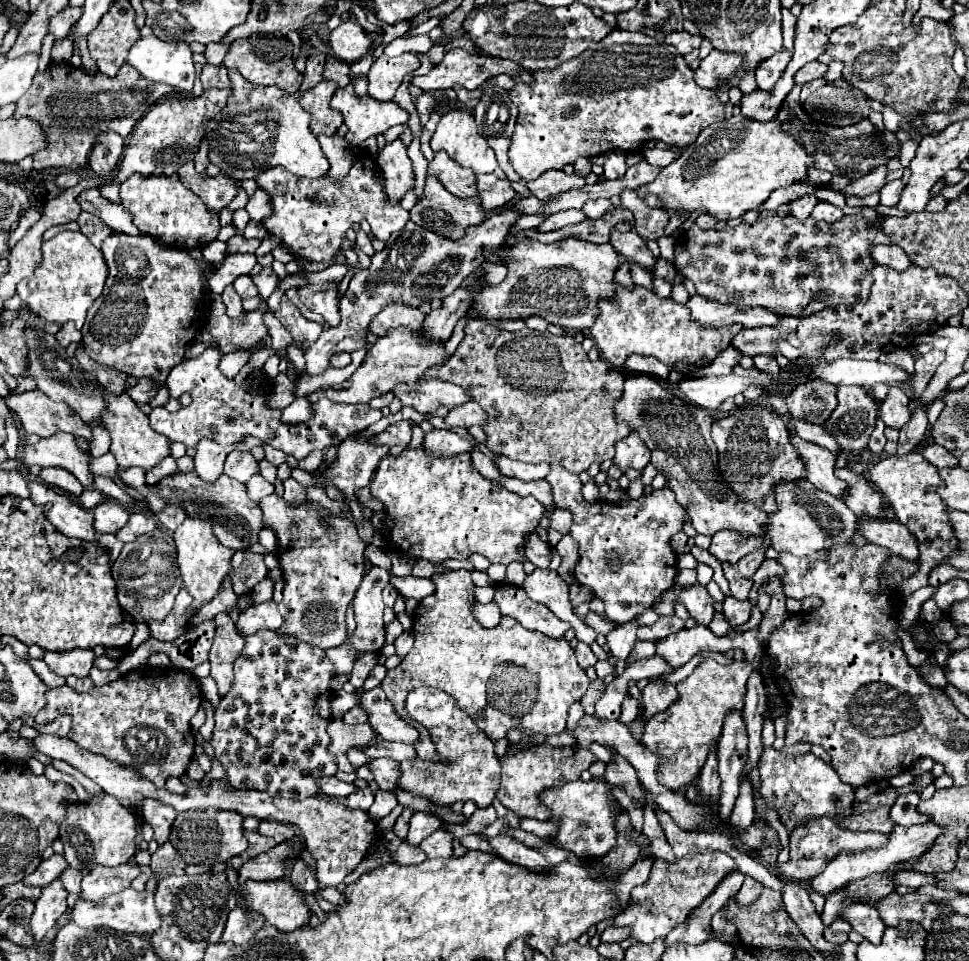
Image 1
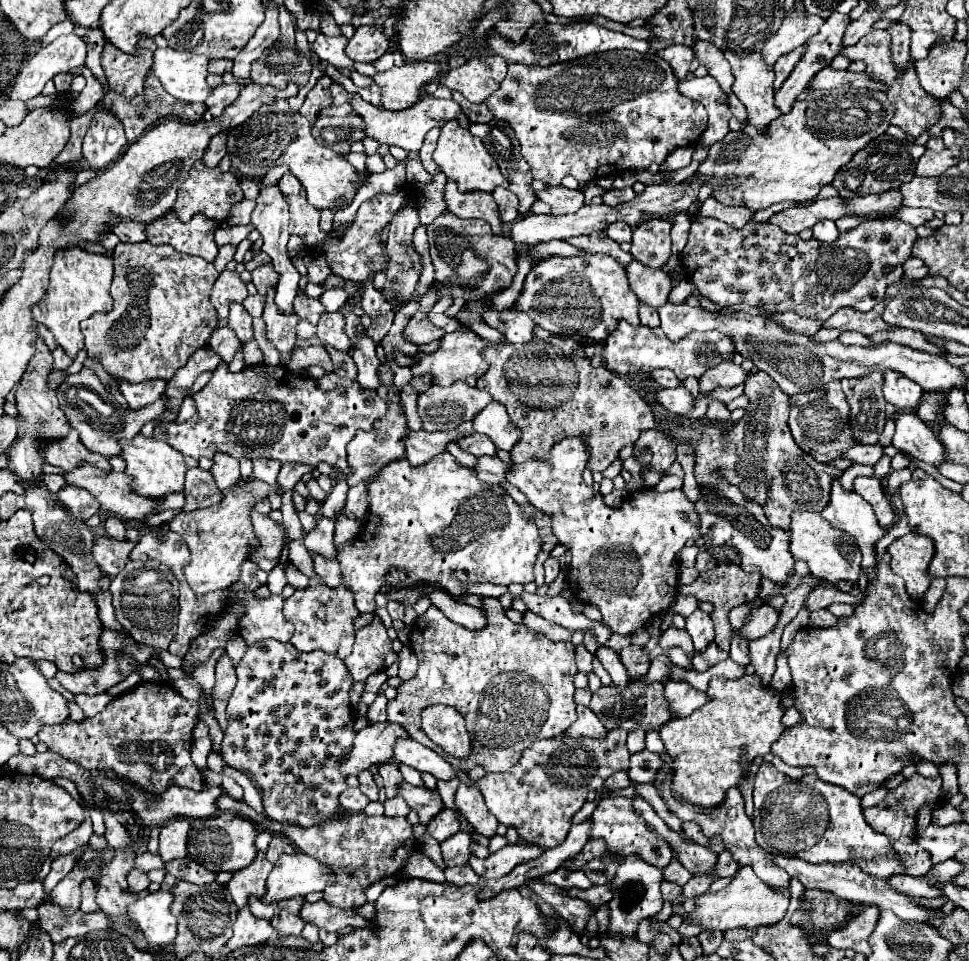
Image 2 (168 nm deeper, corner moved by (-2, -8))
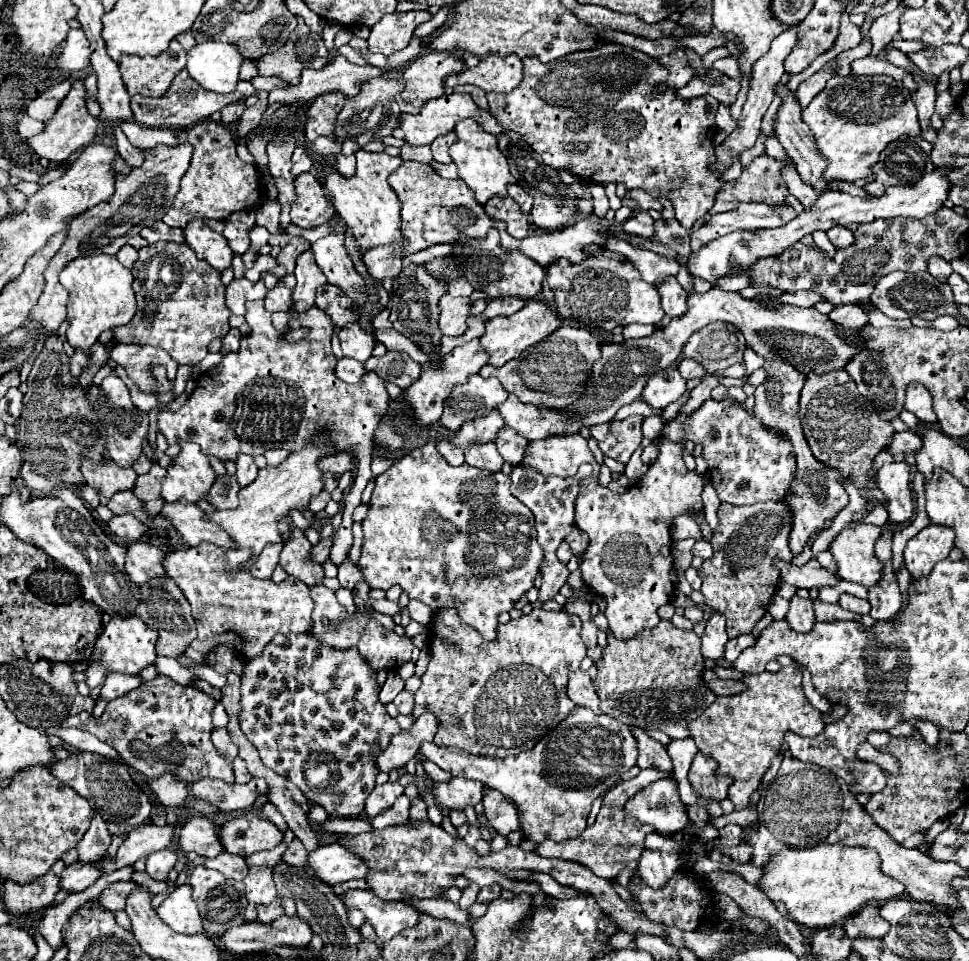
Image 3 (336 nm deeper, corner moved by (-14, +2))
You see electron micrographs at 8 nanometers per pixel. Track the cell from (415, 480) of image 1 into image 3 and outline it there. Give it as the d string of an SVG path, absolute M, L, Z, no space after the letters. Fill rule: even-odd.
M434 442L412 450L404 458L396 460L384 474L374 478L374 492L370 498L368 516L362 520L362 530L364 544L358 570L372 588L390 588L392 584L400 584L410 598L428 604L434 612L452 606L468 626L480 632L484 640L496 638L496 616L510 610L512 602L534 586L534 578L544 560L544 552L536 542L532 512L512 496L510 476L480 470L468 466L466 462L460 466L450 466L436 450ZM474 534L482 534L482 546L488 548L488 554L492 554L492 564L502 572L478 572L484 568L484 564L474 564L470 560Z

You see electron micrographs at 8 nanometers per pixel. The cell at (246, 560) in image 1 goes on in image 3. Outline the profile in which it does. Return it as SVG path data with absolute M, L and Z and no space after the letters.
M270 544L264 548L264 552L260 554L260 558L256 560L256 564L252 566L250 574L254 578L270 578L274 568L278 566L278 558L280 558L280 550L282 550L282 544Z

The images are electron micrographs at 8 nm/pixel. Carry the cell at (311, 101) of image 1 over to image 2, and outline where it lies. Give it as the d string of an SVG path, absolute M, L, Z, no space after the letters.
M332 84L334 106L320 112L316 124L312 126L312 136L336 154L348 154L350 146L358 140L364 140L364 120L350 106L352 94L340 84Z

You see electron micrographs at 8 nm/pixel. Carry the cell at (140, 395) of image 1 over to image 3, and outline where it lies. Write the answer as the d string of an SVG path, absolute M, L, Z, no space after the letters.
M116 344L110 352L110 358L122 366L128 374L128 378L142 390L142 392L156 392L158 380L152 376L152 366L160 364L166 368L168 380L174 382L178 364L160 348L154 346L126 346Z

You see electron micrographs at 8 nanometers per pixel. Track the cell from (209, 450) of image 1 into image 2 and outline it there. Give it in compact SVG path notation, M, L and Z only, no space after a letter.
M216 454L214 456L214 466L212 466L212 476L218 484L220 490L226 490L234 484L240 482L240 468L238 468L238 460L228 456L228 454Z

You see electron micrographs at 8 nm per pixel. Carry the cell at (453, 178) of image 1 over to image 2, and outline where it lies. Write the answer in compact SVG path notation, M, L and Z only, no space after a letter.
M448 180L448 184L446 184L446 204L448 204L448 210L452 214L456 214L458 218L482 218L482 220L488 220L488 224L492 226L494 236L504 234L504 228L502 228L504 224L500 220L498 204L490 194L470 192L468 196L464 196L456 188L456 184L452 184Z

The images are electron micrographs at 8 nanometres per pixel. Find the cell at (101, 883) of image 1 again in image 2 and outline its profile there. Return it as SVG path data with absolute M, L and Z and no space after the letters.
M132 870L128 874L128 884L130 884L130 892L132 894L140 894L144 890L148 890L150 886L150 880L148 880L148 874L142 872L142 870Z

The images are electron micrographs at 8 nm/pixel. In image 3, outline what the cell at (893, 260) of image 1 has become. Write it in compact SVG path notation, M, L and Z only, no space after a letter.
M930 258L928 260L928 272L938 278L940 282L946 282L948 276L952 274L952 266L950 262L944 262L944 258Z

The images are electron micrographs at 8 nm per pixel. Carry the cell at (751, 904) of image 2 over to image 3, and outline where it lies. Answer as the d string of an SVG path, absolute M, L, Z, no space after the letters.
M818 844L812 848L790 848L762 866L760 890L774 904L784 902L790 916L808 928L826 928L858 912L868 902L884 902L904 894L904 886L880 870L880 858L870 848L848 848Z

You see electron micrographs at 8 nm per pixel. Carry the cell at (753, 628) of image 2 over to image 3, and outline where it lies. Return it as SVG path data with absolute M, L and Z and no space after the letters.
M794 596L790 600L790 608L788 608L788 614L786 614L784 620L796 632L810 632L812 624L816 622L814 610L812 610L812 602L804 600L800 596Z

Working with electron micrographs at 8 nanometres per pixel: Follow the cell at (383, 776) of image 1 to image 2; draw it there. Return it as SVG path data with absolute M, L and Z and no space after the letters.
M402 782L398 794L410 804L414 812L418 812L422 824L428 824L436 814L440 814L446 808L438 790L428 790L424 786L412 786L408 782Z

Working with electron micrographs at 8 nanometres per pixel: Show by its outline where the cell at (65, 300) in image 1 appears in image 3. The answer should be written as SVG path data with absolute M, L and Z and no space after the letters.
M98 254L98 256L74 258L60 272L60 284L66 288L70 296L66 306L68 310L66 320L70 324L66 338L70 346L80 348L82 352L90 350L90 346L96 342L100 332L118 324L128 324L136 312L136 300L130 288L132 274L126 266L118 262L116 256Z

